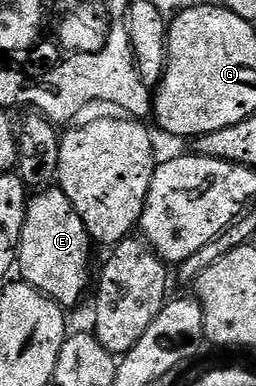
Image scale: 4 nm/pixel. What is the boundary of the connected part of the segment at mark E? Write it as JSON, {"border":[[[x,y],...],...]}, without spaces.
{"border":[[[45,188],[29,197],[22,240],[16,253],[18,274],[23,281],[53,298],[62,308],[76,306],[88,290],[88,281],[94,278],[92,249],[94,243],[86,224],[82,224],[82,216],[78,216],[66,192]]]}

